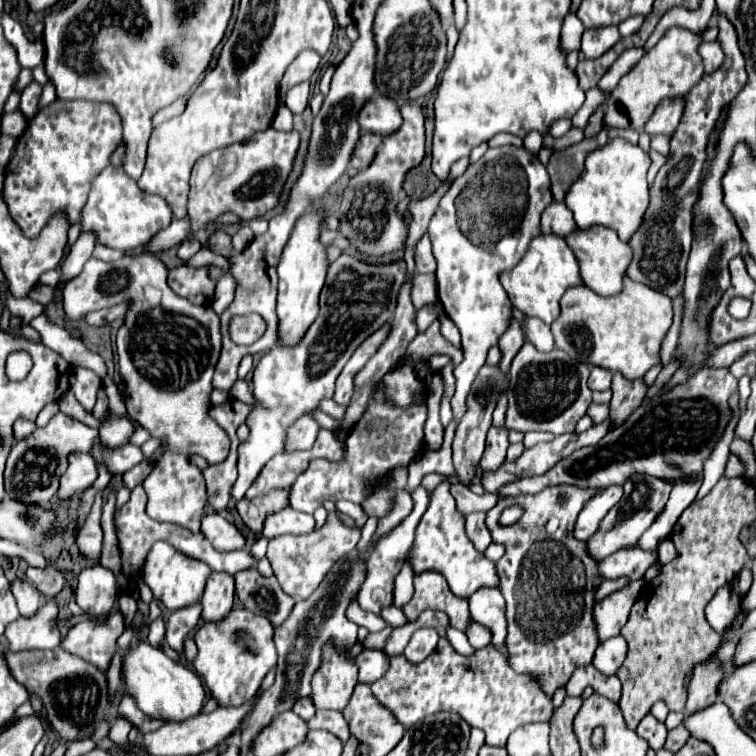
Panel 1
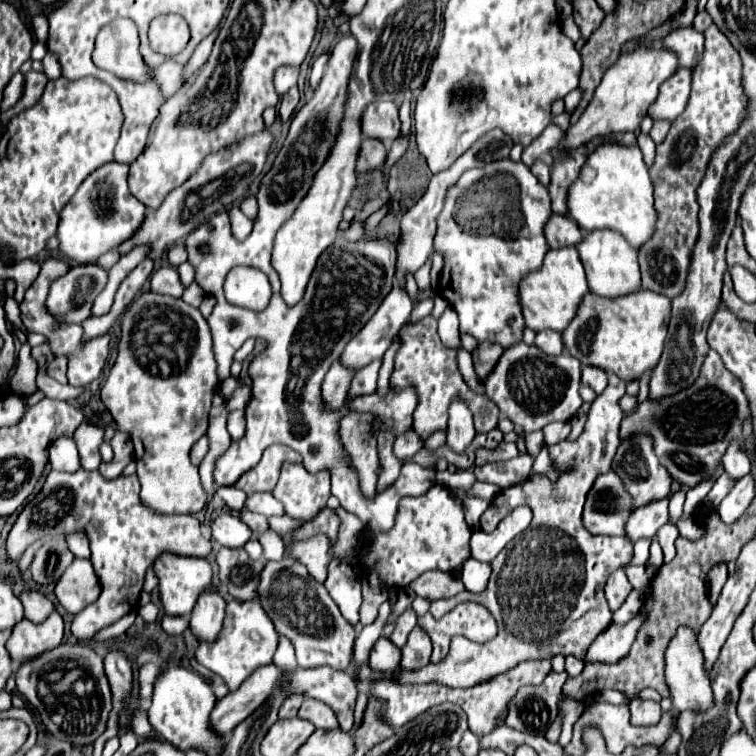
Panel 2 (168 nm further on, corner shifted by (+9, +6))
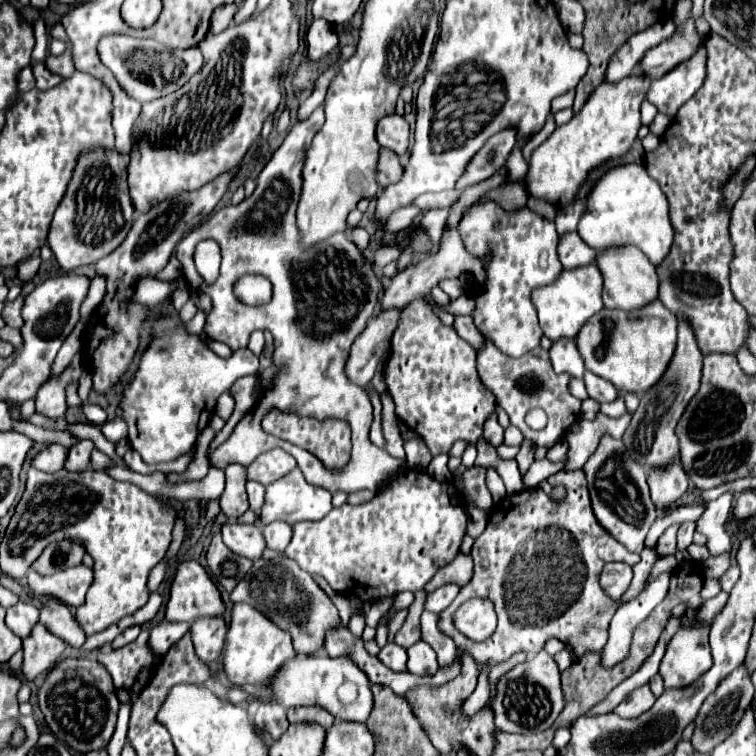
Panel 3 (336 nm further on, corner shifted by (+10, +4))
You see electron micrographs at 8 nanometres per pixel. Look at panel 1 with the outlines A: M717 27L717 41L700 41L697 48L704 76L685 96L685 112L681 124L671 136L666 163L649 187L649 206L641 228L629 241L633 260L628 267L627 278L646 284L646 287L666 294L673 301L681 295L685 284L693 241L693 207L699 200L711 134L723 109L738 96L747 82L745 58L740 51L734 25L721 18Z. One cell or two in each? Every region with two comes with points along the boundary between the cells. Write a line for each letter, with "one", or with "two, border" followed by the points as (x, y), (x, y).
A: two, border (717, 41), (723, 52), (722, 63), (709, 73), (705, 73)

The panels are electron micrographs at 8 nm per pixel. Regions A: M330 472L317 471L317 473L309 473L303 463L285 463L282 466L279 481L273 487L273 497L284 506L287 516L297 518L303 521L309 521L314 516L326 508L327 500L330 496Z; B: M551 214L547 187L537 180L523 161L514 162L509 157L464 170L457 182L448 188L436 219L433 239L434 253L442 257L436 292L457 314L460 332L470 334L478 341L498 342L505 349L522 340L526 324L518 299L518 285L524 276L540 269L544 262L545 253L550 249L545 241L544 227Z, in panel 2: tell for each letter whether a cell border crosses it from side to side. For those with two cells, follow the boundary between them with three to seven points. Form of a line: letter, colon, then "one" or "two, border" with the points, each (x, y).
A: one
B: one

